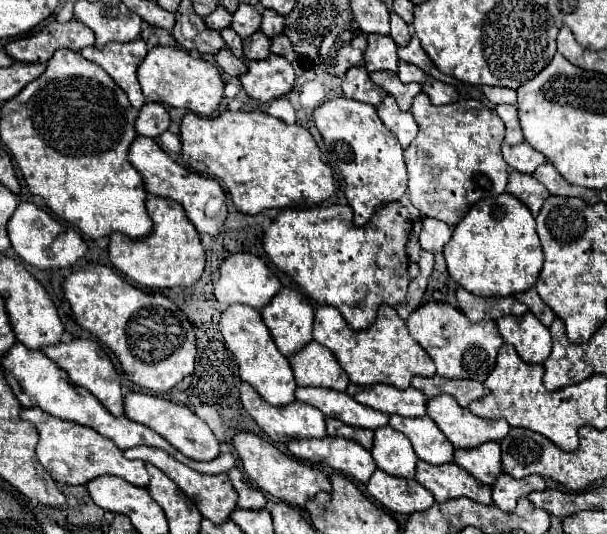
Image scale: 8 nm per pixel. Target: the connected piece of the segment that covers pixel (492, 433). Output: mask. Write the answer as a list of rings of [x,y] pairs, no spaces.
[[[448,394],[428,400],[428,416],[438,424],[452,446],[462,450],[478,448],[484,442],[500,442],[510,430],[508,422],[504,420],[486,420],[474,416],[468,408],[452,402]]]

